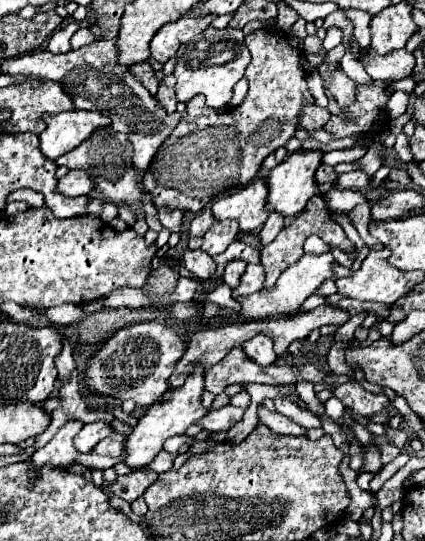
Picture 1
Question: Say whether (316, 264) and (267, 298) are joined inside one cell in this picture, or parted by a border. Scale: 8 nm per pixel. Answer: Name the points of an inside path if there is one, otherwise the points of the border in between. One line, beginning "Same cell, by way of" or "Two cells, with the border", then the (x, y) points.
Same cell, by way of (293, 288)

